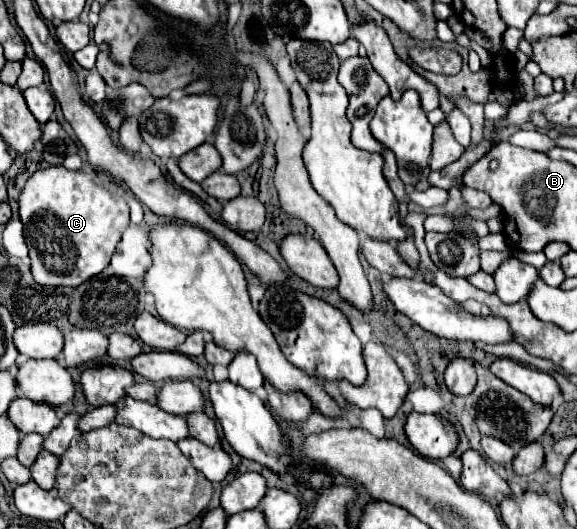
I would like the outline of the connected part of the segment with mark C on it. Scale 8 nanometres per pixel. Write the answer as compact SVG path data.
M49 166L37 170L19 196L19 214L31 258L31 272L41 286L77 286L99 274L111 260L125 228L129 226L129 206L119 192L119 184L103 180L95 170L67 170Z

